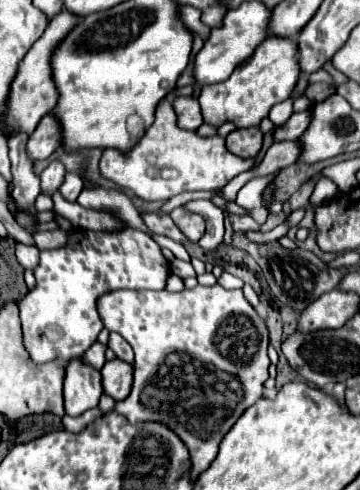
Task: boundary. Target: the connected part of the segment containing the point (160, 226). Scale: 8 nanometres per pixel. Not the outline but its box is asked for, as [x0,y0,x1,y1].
[142,214,190,246]

